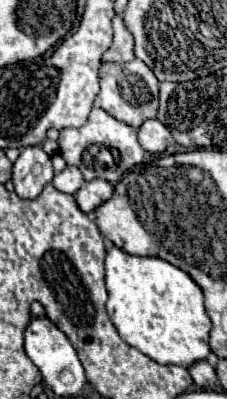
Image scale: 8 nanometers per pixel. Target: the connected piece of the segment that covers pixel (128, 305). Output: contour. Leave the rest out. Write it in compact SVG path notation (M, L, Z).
M109 247L105 257L105 283L107 283L107 313L117 327L119 335L143 355L153 359L159 365L179 365L191 367L193 363L207 359L211 353L209 349L209 333L211 333L211 319L203 305L203 291L201 287L179 267L159 259L159 257L135 257L127 255L119 247Z

